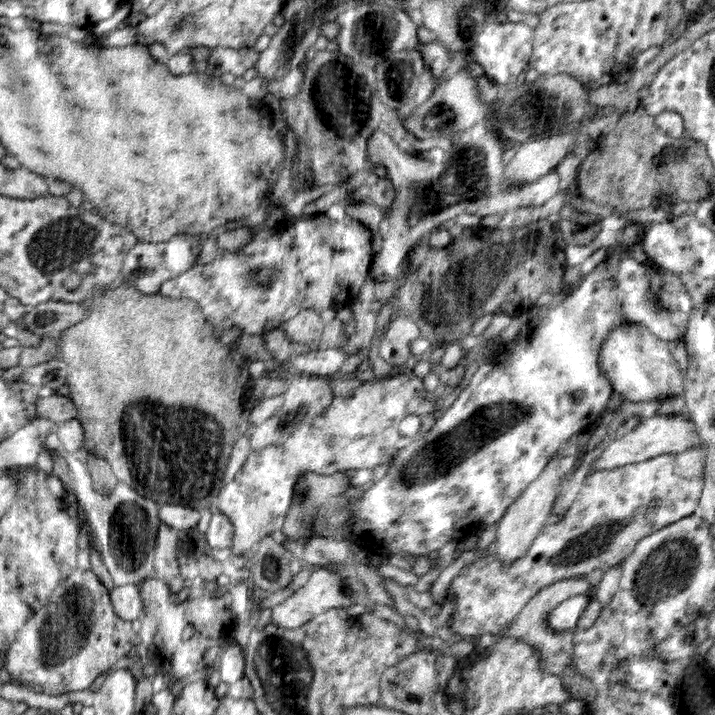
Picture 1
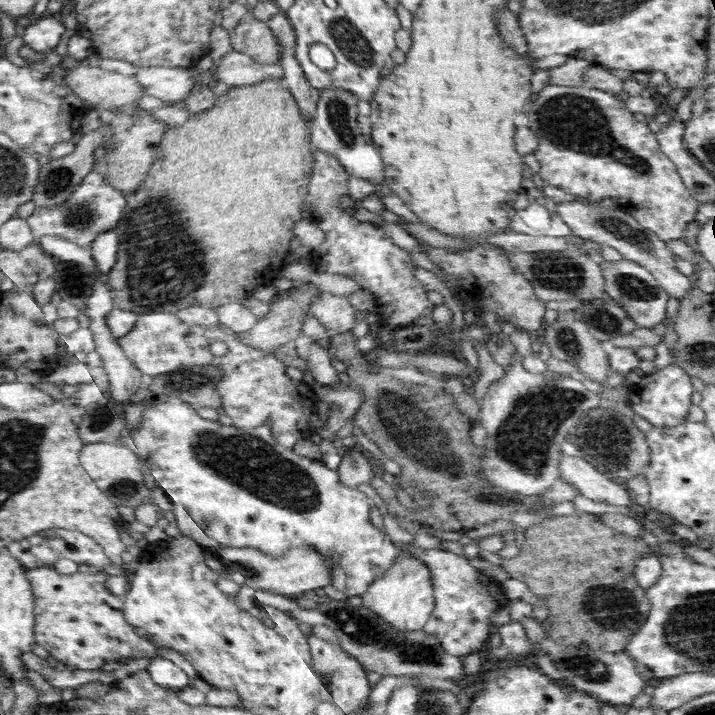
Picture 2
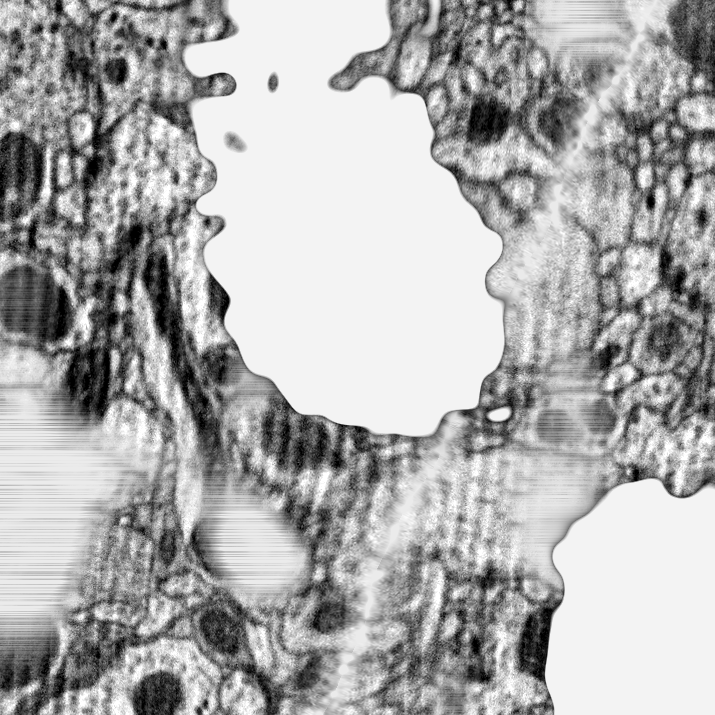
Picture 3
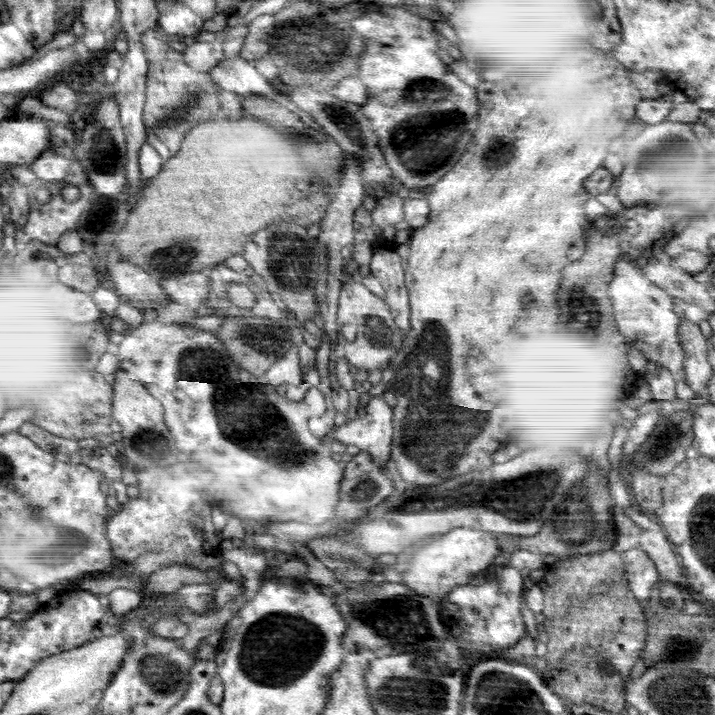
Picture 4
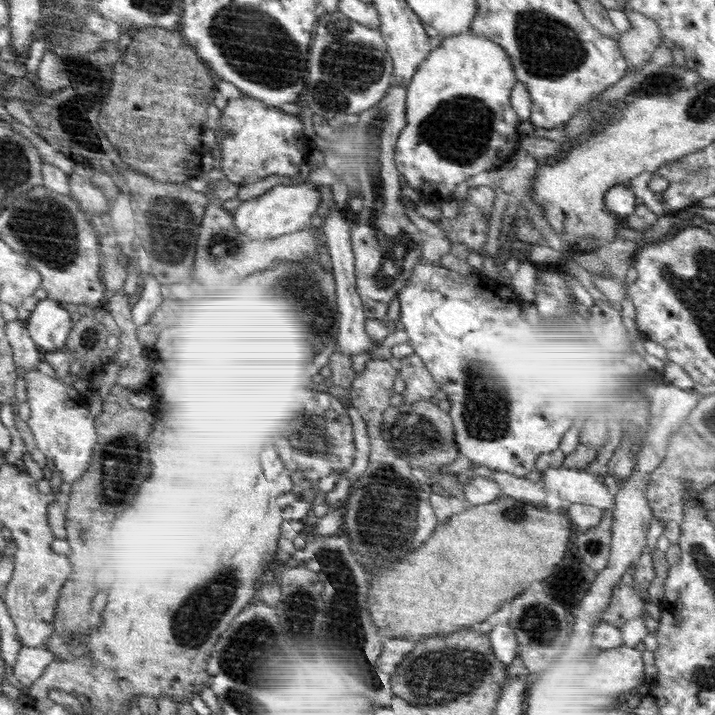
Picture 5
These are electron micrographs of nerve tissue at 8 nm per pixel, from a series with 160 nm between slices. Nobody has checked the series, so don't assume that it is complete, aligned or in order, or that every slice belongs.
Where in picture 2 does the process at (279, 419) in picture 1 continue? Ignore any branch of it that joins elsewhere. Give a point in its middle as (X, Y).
(281, 327)

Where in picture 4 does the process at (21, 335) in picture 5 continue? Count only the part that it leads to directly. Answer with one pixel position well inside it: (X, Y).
(696, 369)

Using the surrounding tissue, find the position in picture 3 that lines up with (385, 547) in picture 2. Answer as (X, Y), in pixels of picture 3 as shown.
(157, 409)

